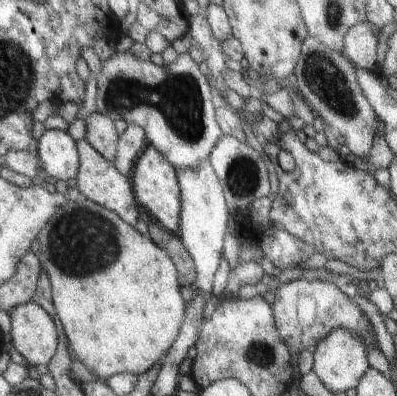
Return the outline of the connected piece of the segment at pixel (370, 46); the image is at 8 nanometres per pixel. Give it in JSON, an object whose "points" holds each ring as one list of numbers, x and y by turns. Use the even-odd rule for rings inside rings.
{"points":[[366,22,353,25,345,33,345,41,343,41,341,51,342,55,347,57,351,63,359,69,366,69,367,71,376,71,378,65,379,41,373,32,373,28,373,25,367,25]]}

